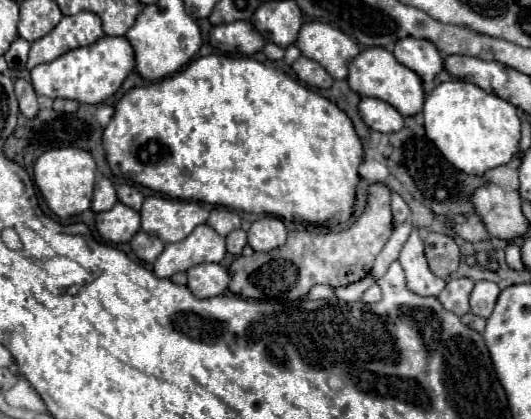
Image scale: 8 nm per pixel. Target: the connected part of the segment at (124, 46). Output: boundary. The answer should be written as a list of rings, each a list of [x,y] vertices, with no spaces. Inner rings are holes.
[[[103,36],[91,46],[69,50],[67,54],[59,56],[57,60],[49,64],[35,66],[31,70],[31,80],[39,96],[67,98],[67,100],[77,100],[85,104],[99,104],[119,90],[119,86],[123,84],[123,80],[133,68],[135,68],[135,56],[133,56],[131,42],[125,36],[121,38]]]

